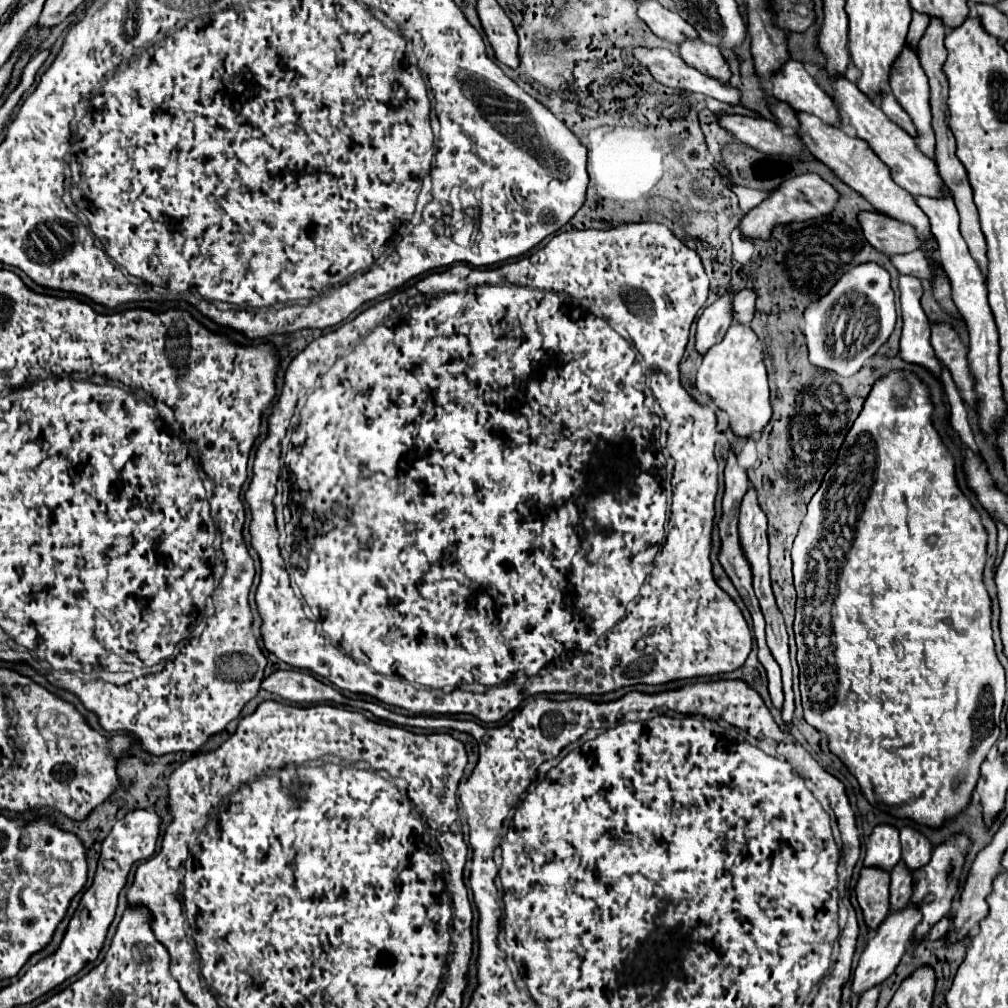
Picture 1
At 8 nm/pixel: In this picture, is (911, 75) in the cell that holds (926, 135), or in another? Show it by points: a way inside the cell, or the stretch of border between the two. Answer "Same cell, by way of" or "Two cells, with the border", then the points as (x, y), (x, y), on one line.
Same cell, by way of (919, 105)

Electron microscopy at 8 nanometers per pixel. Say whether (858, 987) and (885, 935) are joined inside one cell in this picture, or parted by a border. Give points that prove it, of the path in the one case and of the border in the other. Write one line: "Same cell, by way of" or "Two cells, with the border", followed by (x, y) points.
Same cell, by way of (859, 981)

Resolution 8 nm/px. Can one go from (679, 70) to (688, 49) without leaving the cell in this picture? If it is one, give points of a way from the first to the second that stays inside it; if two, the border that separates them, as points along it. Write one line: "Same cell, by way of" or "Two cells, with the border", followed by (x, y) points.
Two cells, with the border (675, 51), (682, 60), (688, 63), (688, 66), (701, 70), (704, 74), (717, 78), (720, 82), (729, 83)

